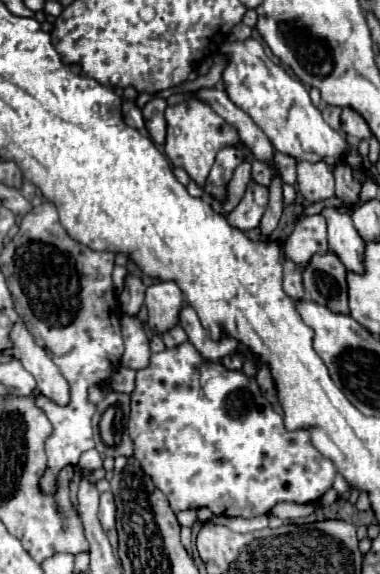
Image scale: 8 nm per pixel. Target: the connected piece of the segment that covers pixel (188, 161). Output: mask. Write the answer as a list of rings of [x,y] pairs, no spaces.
[[[196,97],[170,105],[166,109],[166,123],[168,123],[168,137],[164,145],[166,157],[172,161],[174,167],[182,167],[190,175],[190,179],[200,189],[204,189],[204,183],[214,165],[216,153],[228,143],[240,141],[236,129],[228,121],[224,121],[206,101],[196,99]]]

